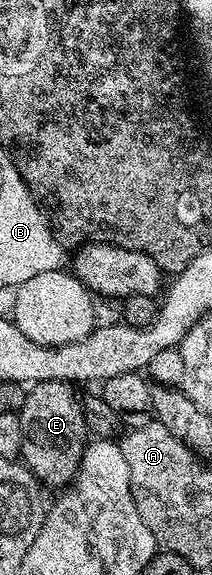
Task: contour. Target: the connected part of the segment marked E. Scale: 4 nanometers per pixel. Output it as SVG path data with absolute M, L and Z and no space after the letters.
M37 381L27 389L25 403L18 411L19 426L21 427L21 447L19 457L22 464L30 469L40 486L47 485L55 491L70 485L75 473L79 470L79 460L85 451L89 440L87 424L83 418L83 406L80 394L75 394L76 386L66 381Z

